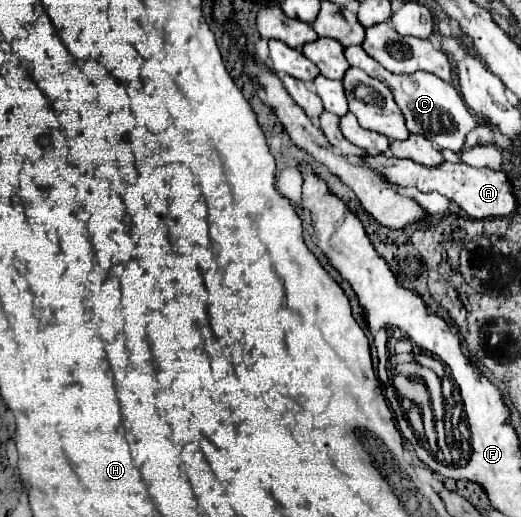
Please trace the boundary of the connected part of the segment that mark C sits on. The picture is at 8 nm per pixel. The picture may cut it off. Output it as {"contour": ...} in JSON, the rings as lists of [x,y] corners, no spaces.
{"contour":[[[359,45],[345,47],[345,57],[353,67],[363,69],[371,77],[383,81],[393,91],[395,101],[397,101],[399,109],[403,109],[407,129],[411,133],[419,133],[419,135],[427,137],[439,149],[449,149],[449,151],[461,151],[463,149],[465,137],[467,137],[467,133],[471,133],[477,127],[477,121],[469,113],[469,109],[463,103],[459,91],[451,83],[445,83],[443,79],[439,79],[439,77],[435,77],[427,71],[417,71],[417,73],[411,73],[411,75],[389,73],[383,65],[375,63]]]}

